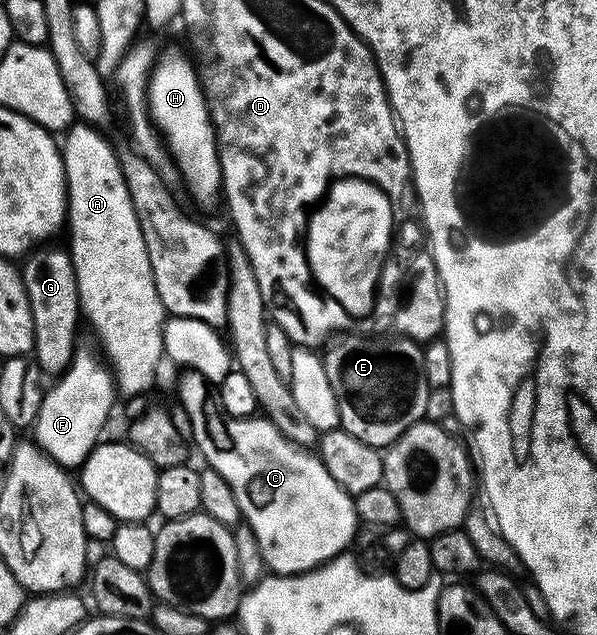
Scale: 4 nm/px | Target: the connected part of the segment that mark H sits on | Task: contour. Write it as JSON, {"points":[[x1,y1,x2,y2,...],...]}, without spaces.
{"points":[[163,52,154,62,146,103,151,122,156,126,172,161,178,164,190,193,198,201,210,201,222,188,222,168,218,162,218,139,210,120,210,107,202,91,202,82,191,58,182,53]]}

